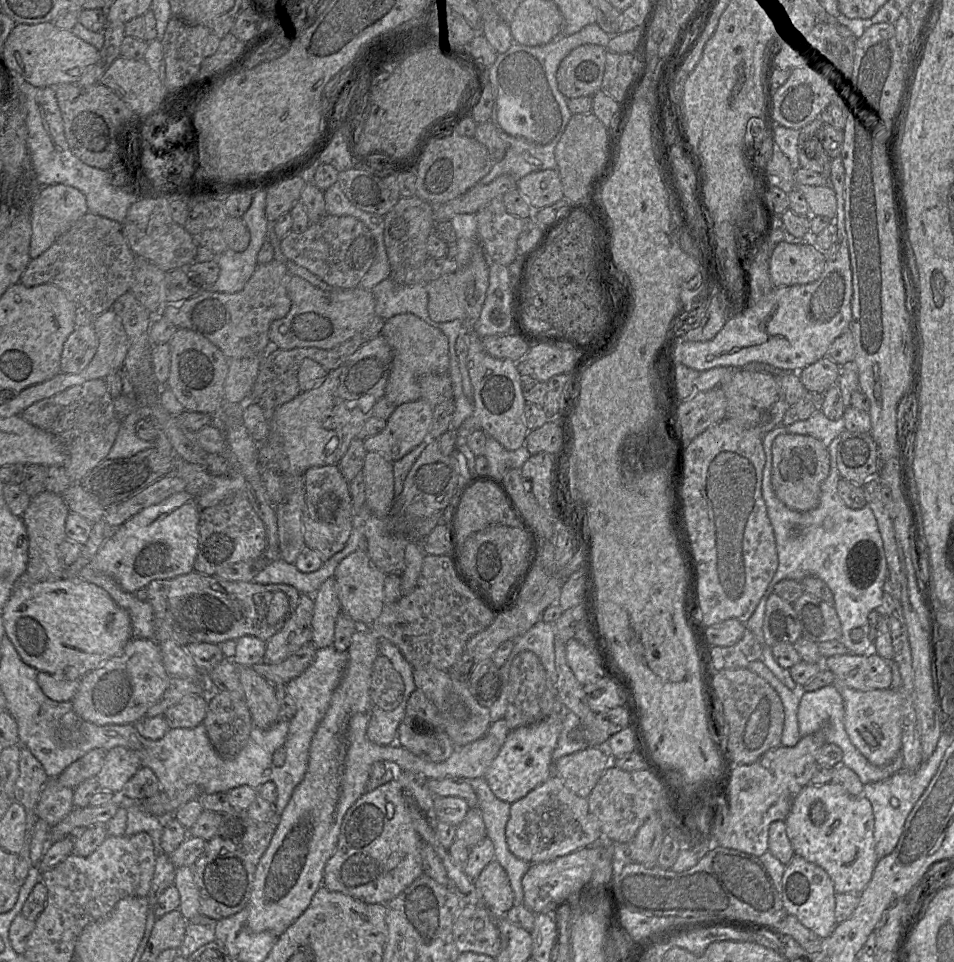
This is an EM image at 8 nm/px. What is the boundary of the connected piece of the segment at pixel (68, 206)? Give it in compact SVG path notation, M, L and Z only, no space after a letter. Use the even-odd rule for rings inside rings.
M63 184L42 186L30 212L32 228L29 246L30 258L35 259L39 257L59 236L67 232L87 212L86 197L78 189Z

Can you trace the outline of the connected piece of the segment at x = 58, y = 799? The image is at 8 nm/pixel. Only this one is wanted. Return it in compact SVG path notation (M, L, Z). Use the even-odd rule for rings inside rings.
M49 779L40 792L36 816L50 827L62 821L75 807L74 789L62 786L56 779Z

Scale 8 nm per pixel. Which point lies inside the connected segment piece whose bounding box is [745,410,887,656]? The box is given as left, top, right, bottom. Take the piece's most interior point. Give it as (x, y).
(843, 547)

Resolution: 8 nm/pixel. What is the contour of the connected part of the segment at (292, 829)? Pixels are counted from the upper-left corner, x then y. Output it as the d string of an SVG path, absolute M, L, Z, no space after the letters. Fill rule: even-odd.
M358 627L351 637L347 649L348 663L339 685L332 694L329 708L312 738L305 776L293 790L287 806L280 814L280 821L272 840L257 865L247 905L247 925L252 932L270 932L279 937L307 909L313 895L323 885L324 868L336 850L340 828L346 812L368 790L368 782L374 763L393 762L399 768L414 772L425 779L453 777L470 780L484 777L502 746L496 737L486 733L474 742L455 748L445 761L435 763L426 761L397 744L382 746L370 741L367 737L367 727L373 709L370 698L370 683L373 663L381 655L379 654L379 642L380 639L365 627Z

